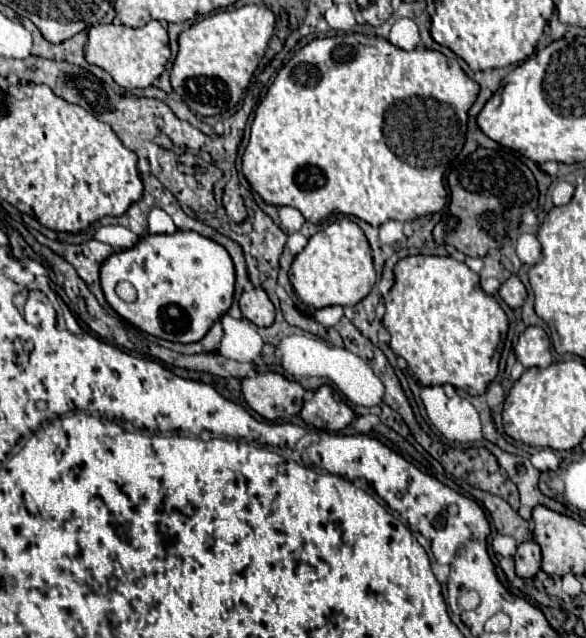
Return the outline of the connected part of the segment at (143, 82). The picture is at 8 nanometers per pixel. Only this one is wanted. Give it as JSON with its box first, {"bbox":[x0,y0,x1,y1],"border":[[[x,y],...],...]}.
{"bbox":[86,21,170,89],"border":[[[148,21],[144,27],[134,29],[120,23],[110,25],[94,25],[88,29],[88,47],[86,47],[86,61],[90,65],[98,65],[112,75],[112,79],[124,89],[148,87],[152,85],[170,57],[168,47],[168,33],[160,21]]]}

